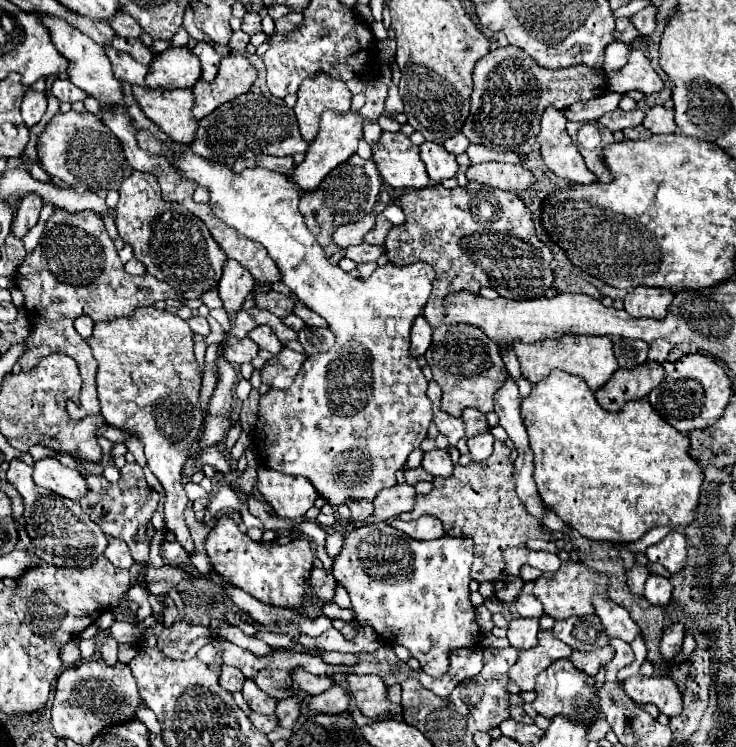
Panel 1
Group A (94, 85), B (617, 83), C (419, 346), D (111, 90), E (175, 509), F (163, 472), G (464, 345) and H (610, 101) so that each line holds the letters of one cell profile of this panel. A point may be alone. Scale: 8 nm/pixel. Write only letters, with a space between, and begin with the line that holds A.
A D
B
C
E F
G
H

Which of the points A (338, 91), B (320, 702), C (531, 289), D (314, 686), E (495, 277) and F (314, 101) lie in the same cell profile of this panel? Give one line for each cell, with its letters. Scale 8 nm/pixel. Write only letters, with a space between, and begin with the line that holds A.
A F
B
C E
D

